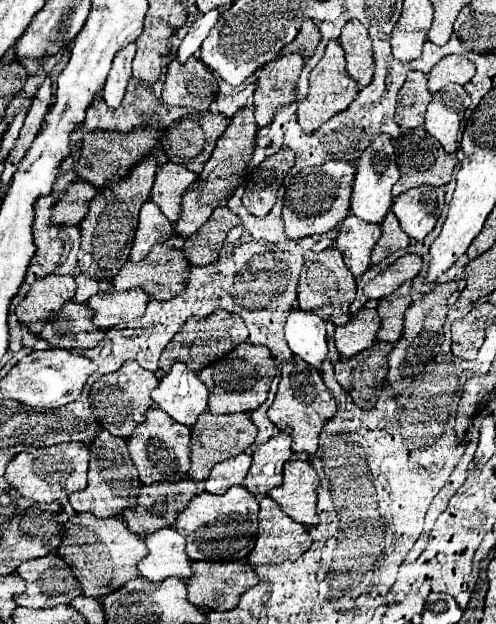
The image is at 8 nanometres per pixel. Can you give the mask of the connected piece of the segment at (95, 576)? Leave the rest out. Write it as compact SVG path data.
M78 514L76 522L72 522L66 530L64 544L58 548L58 556L64 558L64 562L68 562L68 566L74 570L86 596L104 598L138 576L138 562L148 554L148 548L142 536L130 532L122 518L104 520L90 516L94 518L94 526L82 518L86 518L86 514Z

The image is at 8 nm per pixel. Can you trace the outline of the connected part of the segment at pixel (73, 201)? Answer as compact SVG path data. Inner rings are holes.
M88 182L72 184L72 188L64 194L64 198L52 208L54 222L62 226L78 226L88 214L88 204L96 194L100 194L100 190Z

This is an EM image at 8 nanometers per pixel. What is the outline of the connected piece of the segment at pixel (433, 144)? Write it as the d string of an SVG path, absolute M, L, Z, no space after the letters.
M424 126L404 132L400 138L392 140L392 144L394 144L394 150L396 150L396 162L398 162L400 172L402 172L400 182L396 182L396 186L392 188L394 196L400 196L402 192L412 190L412 188L420 186L420 184L444 186L444 184L448 184L452 180L452 174L454 174L454 170L458 166L456 154L448 154L442 148L442 144L426 132Z

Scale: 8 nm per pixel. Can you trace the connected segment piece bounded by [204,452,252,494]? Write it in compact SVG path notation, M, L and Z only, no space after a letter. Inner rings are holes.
M244 452L236 458L224 460L212 468L208 480L204 480L204 490L210 494L224 494L228 488L242 484L252 464L252 454Z

